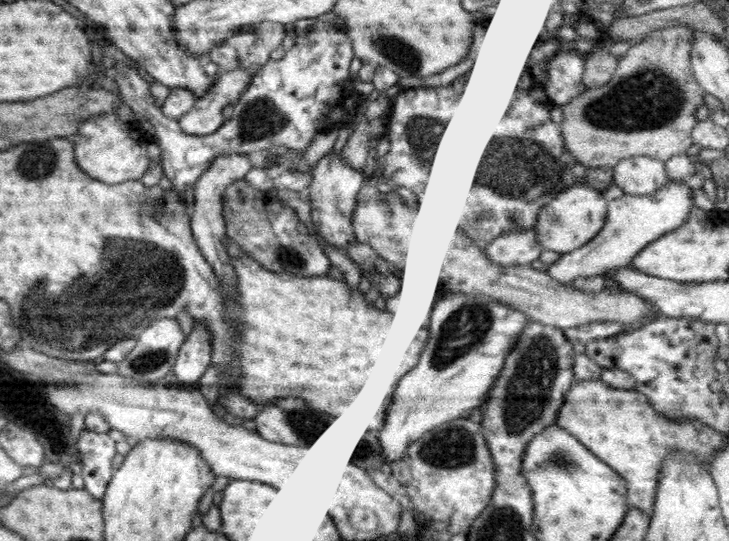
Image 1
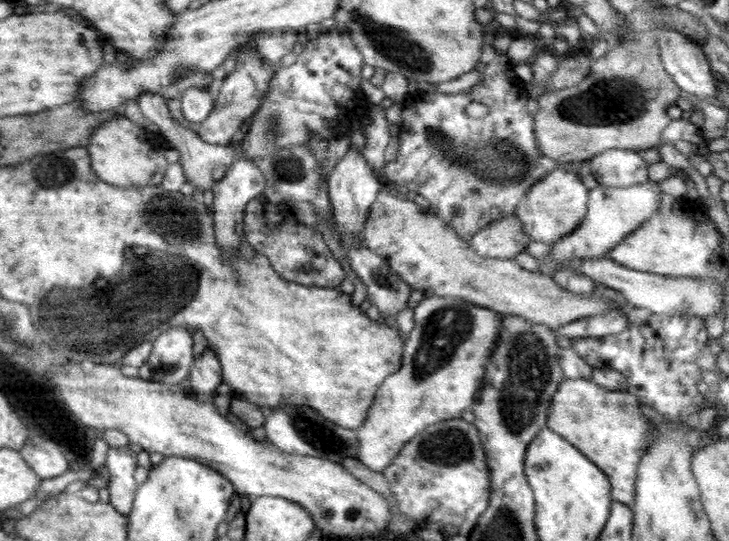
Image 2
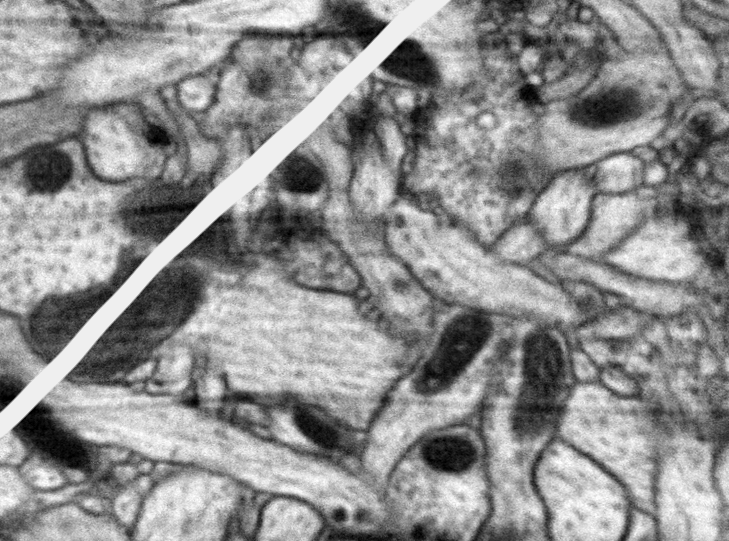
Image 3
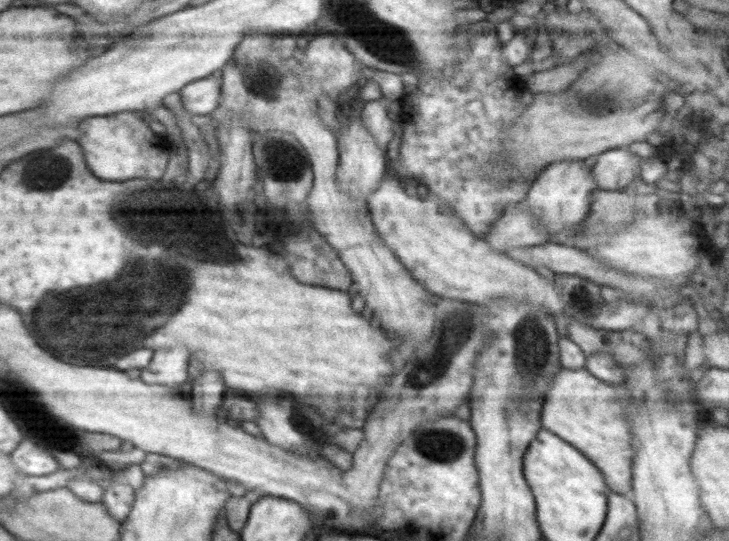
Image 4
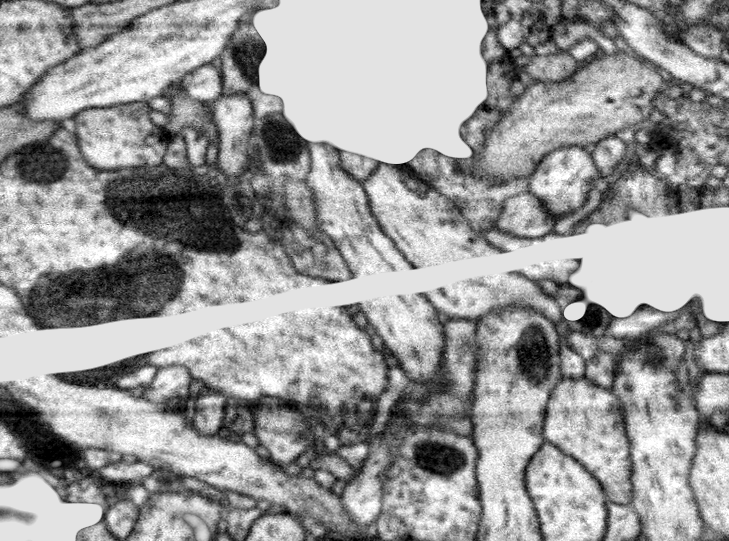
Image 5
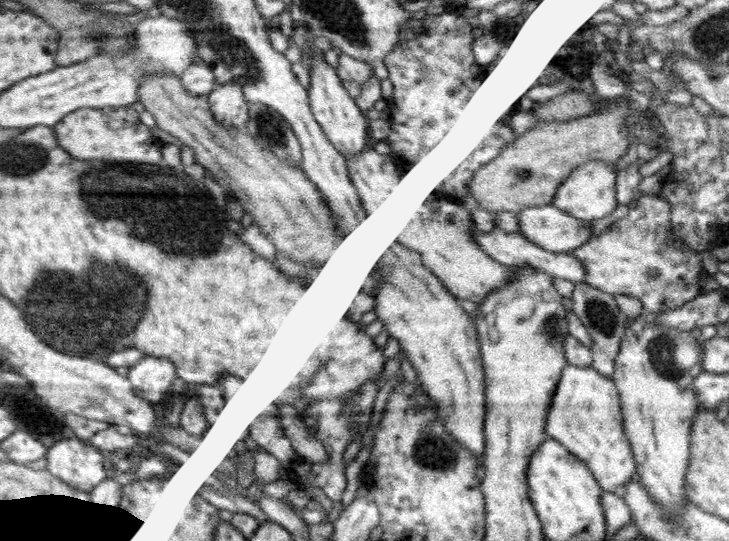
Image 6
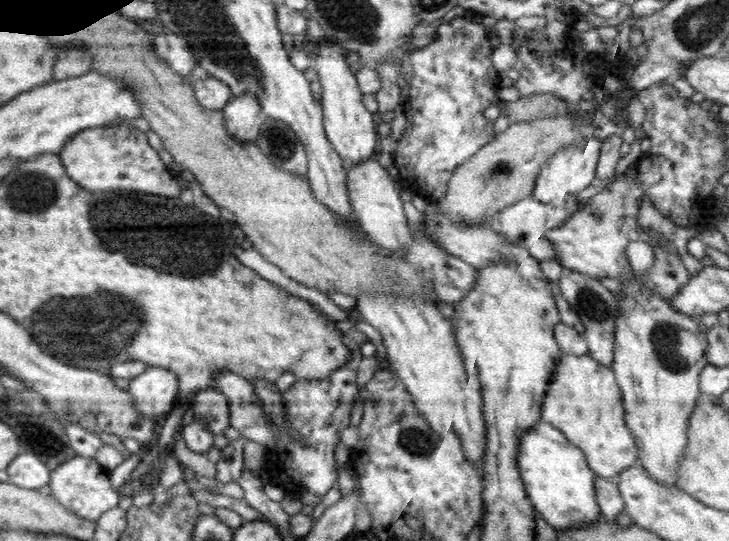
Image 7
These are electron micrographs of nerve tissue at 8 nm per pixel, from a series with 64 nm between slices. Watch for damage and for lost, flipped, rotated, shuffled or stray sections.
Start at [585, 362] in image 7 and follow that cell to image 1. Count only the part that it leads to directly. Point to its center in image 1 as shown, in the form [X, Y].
[619, 426]

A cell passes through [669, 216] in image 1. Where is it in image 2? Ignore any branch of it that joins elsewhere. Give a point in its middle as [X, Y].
[614, 213]

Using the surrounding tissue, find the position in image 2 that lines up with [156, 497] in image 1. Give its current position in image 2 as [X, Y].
[182, 511]

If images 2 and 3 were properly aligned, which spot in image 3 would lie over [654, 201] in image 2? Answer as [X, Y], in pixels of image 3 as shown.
[650, 205]

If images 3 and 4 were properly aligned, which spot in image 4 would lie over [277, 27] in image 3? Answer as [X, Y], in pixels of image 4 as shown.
[279, 26]

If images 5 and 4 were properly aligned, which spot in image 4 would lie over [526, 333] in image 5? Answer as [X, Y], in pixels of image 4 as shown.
[523, 319]

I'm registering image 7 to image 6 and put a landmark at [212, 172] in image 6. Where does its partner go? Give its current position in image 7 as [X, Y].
[220, 200]

